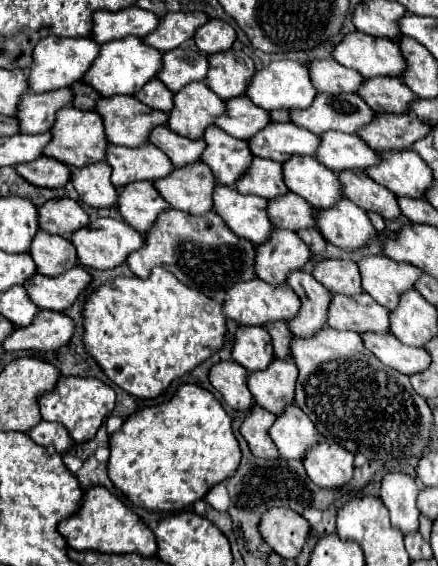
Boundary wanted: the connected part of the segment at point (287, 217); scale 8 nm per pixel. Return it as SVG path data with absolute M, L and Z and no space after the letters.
M292 192L268 200L268 216L276 228L286 228L292 232L298 232L302 228L314 228L310 204L306 204L306 200L294 196Z

